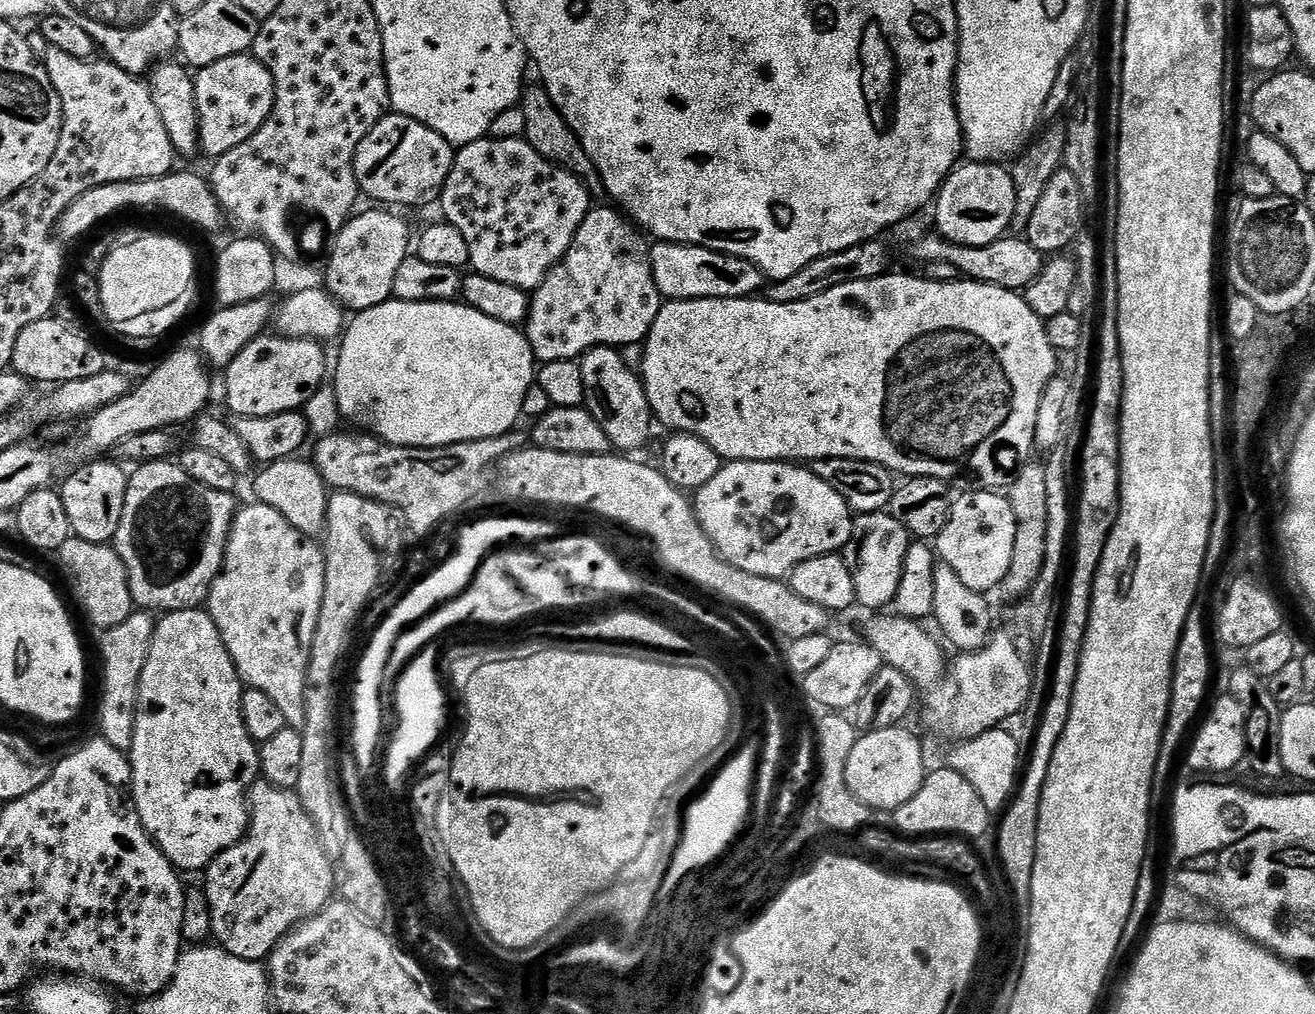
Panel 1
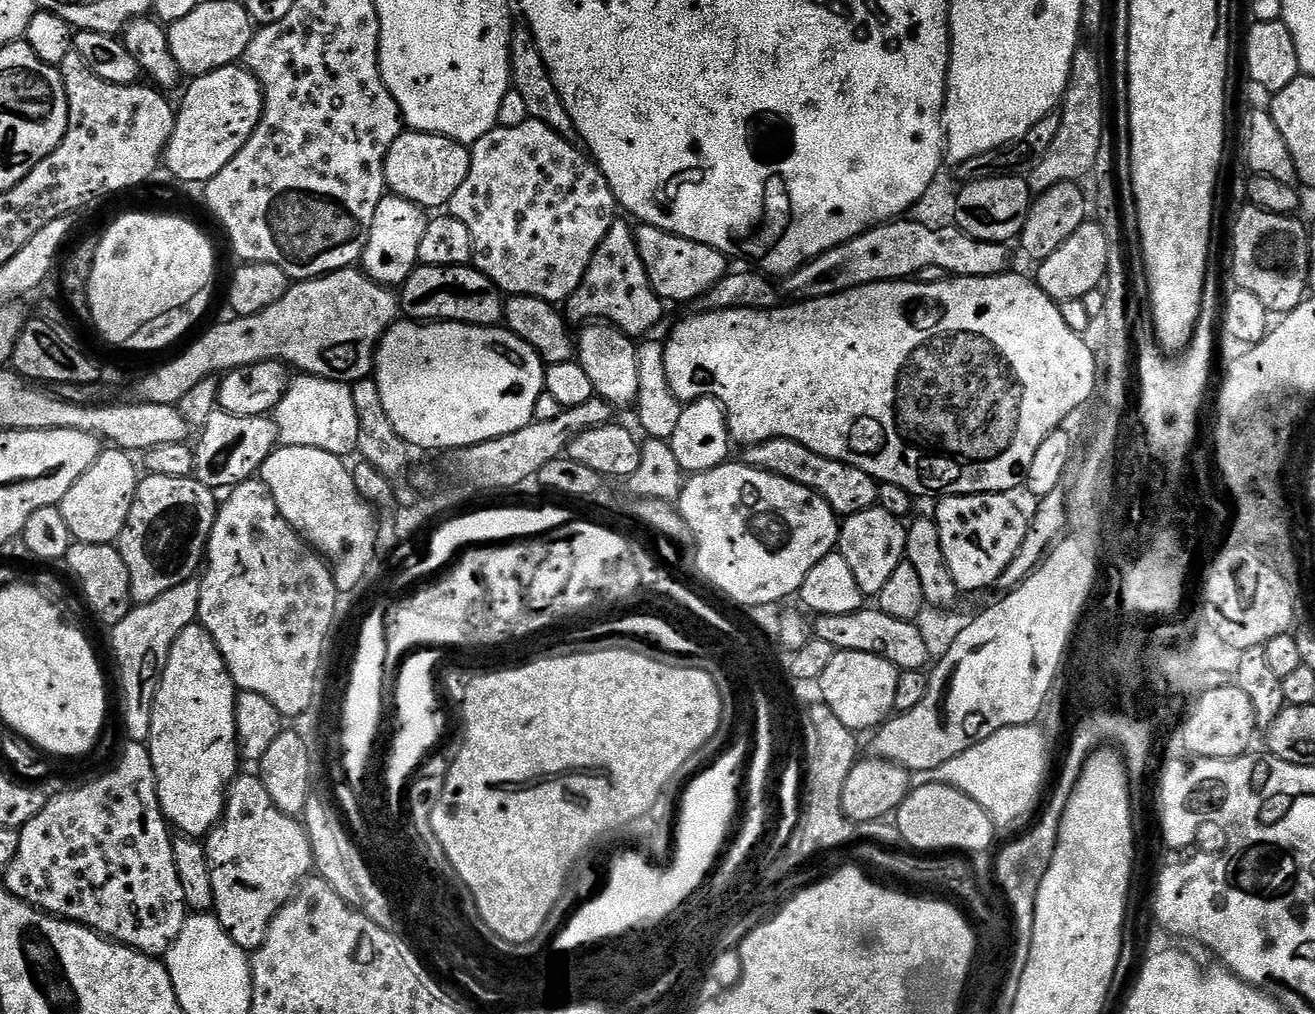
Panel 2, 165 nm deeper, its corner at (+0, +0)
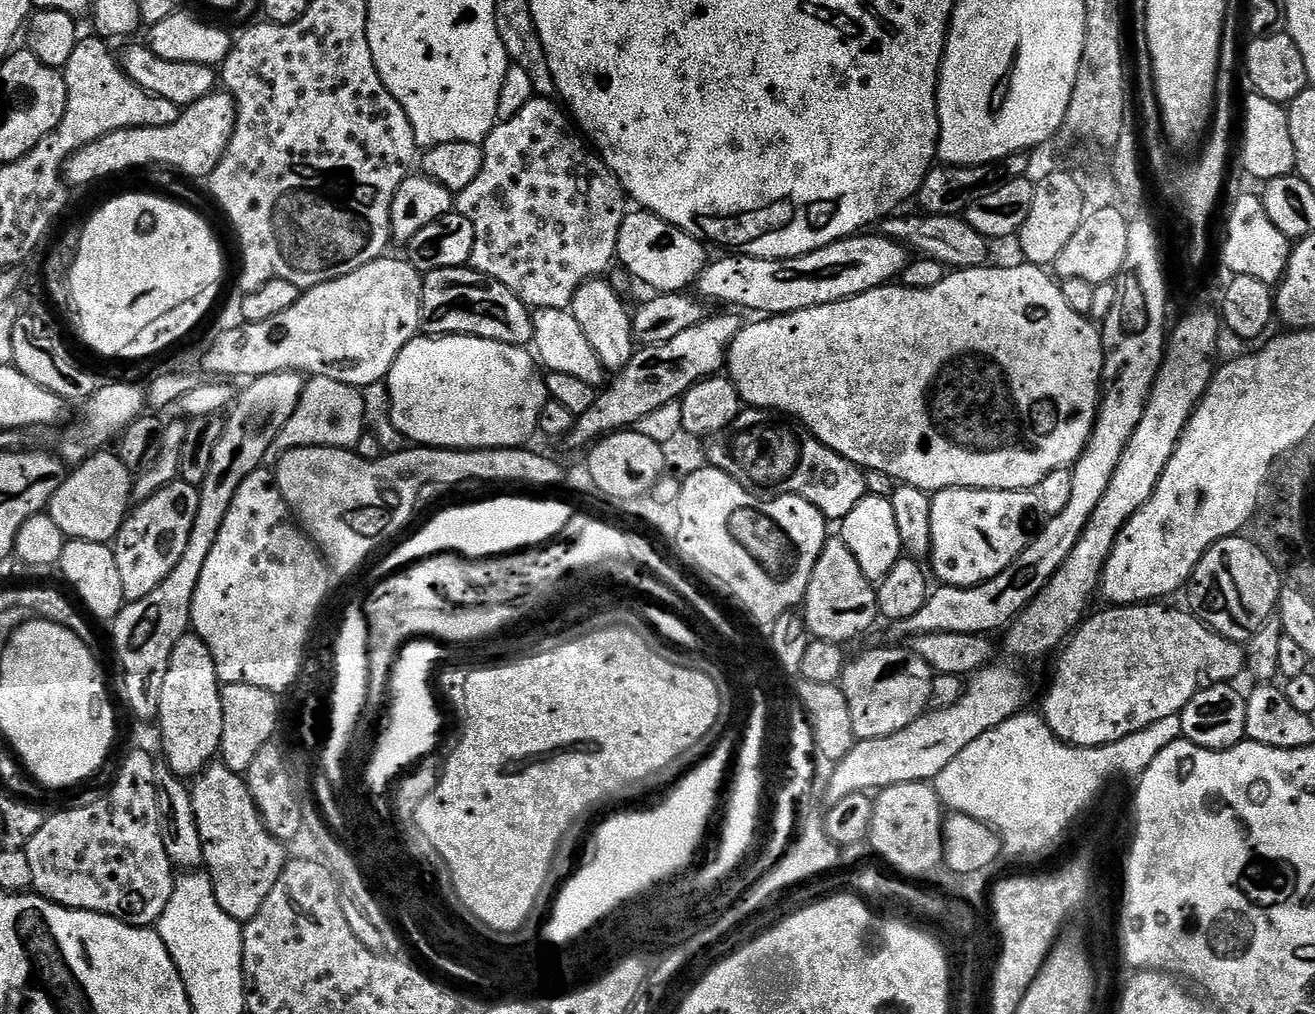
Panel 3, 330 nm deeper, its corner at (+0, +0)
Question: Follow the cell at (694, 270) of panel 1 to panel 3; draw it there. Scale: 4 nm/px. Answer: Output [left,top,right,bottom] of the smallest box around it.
[616,211,710,294]

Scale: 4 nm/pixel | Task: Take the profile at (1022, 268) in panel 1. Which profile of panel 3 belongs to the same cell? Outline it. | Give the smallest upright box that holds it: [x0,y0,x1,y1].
[694,234,910,316]

